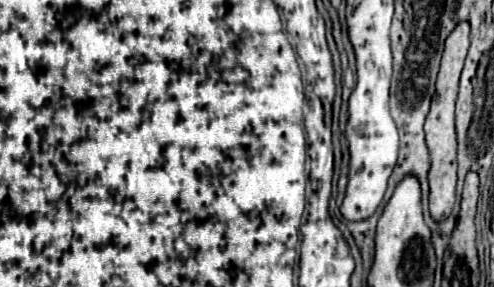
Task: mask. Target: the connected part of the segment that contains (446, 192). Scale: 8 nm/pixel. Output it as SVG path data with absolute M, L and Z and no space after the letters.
M460 22L454 32L446 38L444 54L442 54L442 66L438 72L436 80L436 94L432 98L430 112L426 116L424 132L426 132L426 146L430 152L430 172L428 172L428 182L430 182L430 214L436 222L442 222L450 216L452 206L454 206L454 186L456 186L456 130L454 130L454 102L458 94L458 80L460 72L464 66L464 58L468 54L470 46L470 24Z

